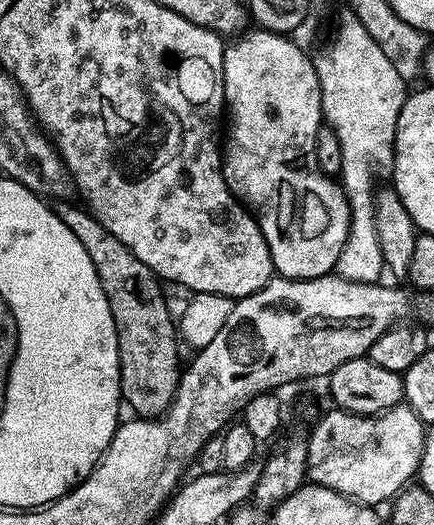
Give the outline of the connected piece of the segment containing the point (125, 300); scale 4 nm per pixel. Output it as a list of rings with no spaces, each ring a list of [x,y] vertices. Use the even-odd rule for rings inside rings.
[[[64,205],[59,206],[58,212],[62,223],[66,223],[66,227],[70,227],[70,231],[74,231],[78,243],[82,243],[82,247],[86,249],[86,255],[90,255],[90,263],[94,263],[96,274],[102,283],[102,291],[110,303],[120,348],[120,395],[123,404],[127,408],[129,405],[136,412],[133,414],[137,418],[159,419],[167,413],[172,405],[172,400],[176,397],[182,372],[181,366],[176,366],[180,361],[180,353],[176,350],[178,329],[173,319],[171,321],[168,318],[168,301],[164,298],[163,291],[160,290],[161,282],[156,274],[150,272],[118,238],[110,235],[110,231],[106,231],[106,227],[102,227],[102,223],[96,220],[91,212],[80,209]]]

